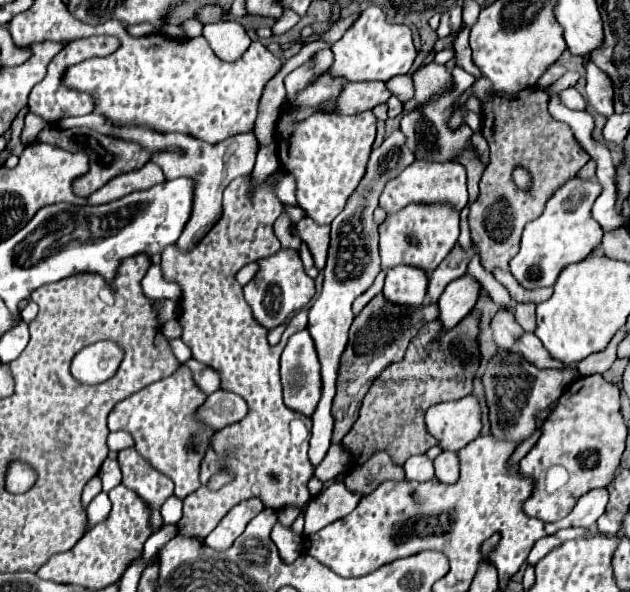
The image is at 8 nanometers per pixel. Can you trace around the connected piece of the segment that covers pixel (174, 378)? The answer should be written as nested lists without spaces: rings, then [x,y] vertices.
[[[179,366],[169,378],[163,378],[131,398],[119,402],[109,414],[109,430],[129,432],[135,440],[135,450],[161,474],[175,482],[175,496],[185,498],[189,490],[197,490],[199,464],[203,460],[207,442],[215,432],[195,418],[195,410],[205,402],[205,394],[197,390],[187,366]]]

